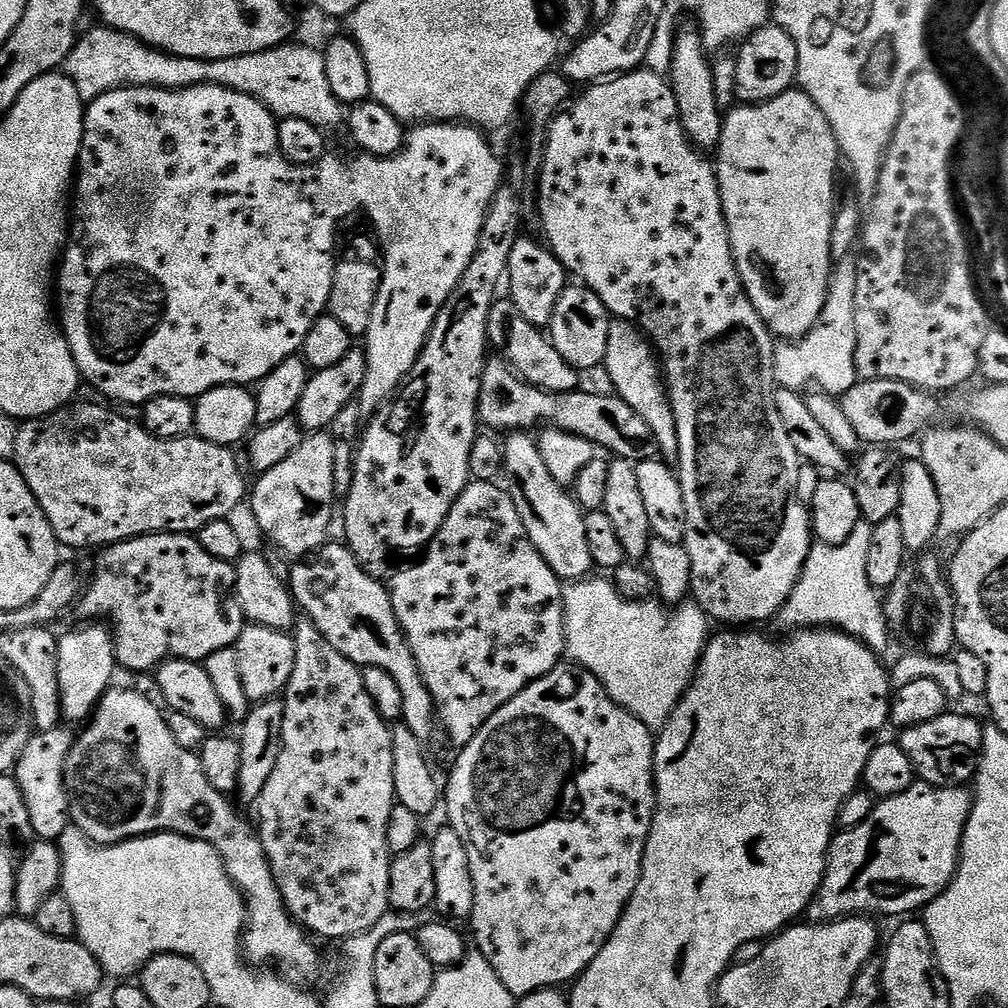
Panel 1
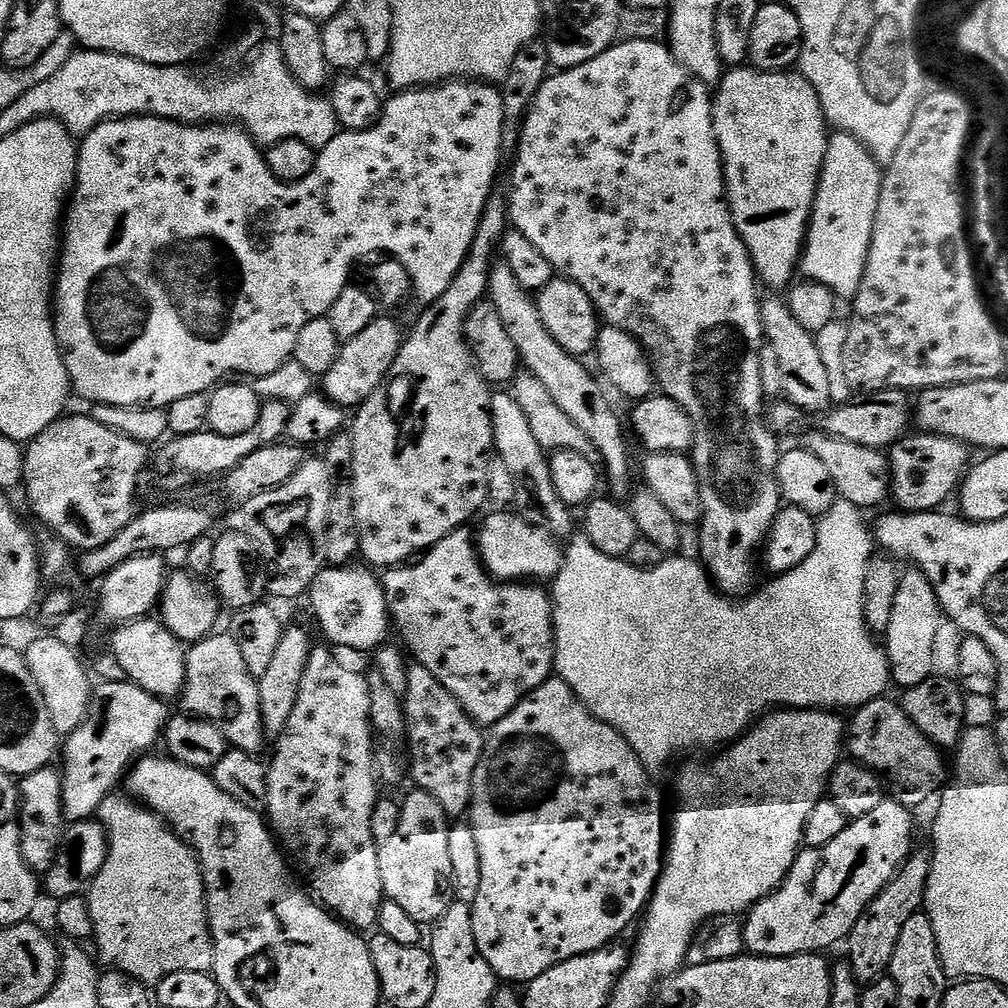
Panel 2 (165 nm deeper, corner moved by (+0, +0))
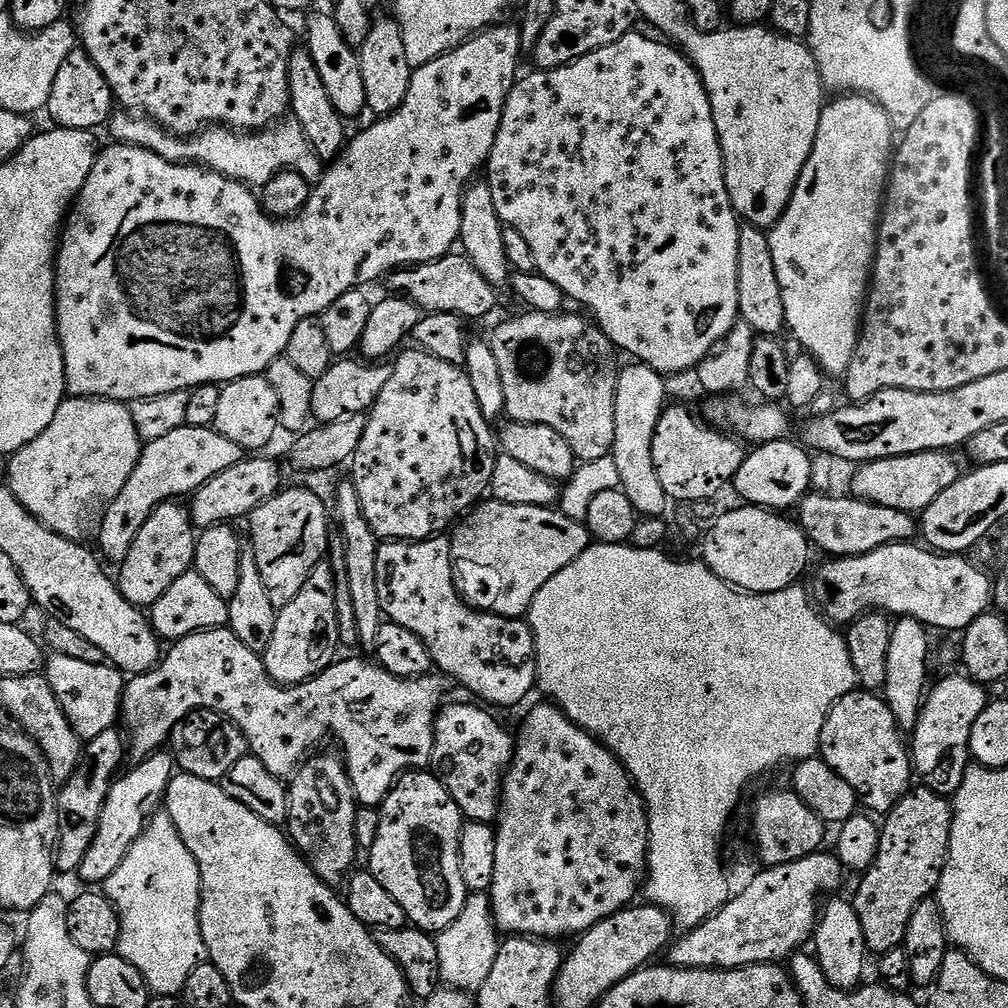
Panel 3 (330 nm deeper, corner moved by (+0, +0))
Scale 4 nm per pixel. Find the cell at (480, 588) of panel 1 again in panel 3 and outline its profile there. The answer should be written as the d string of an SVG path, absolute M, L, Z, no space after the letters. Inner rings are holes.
M447 535L433 536L431 540L381 543L378 550L378 602L382 602L385 617L393 624L406 626L410 634L418 634L418 638L426 642L426 650L430 650L433 665L449 681L457 680L466 691L473 692L477 701L488 706L497 704L500 708L512 708L537 687L536 643L527 619L515 620L477 612L465 602L452 577L452 541Z

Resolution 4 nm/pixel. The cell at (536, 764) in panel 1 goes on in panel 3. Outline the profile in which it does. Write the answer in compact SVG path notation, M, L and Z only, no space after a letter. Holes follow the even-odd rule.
M543 703L525 718L524 725L520 728L520 736L518 732L514 740L512 765L504 776L504 786L500 793L500 815L494 824L498 858L494 870L494 882L490 889L490 899L496 918L496 927L501 933L556 942L561 939L559 936L579 937L598 922L629 907L637 899L636 891L639 888L641 891L648 871L648 807L644 805L644 797L641 796L636 781L632 779L624 763L605 744L600 743L584 728L579 728L565 712L556 707L555 703Z

